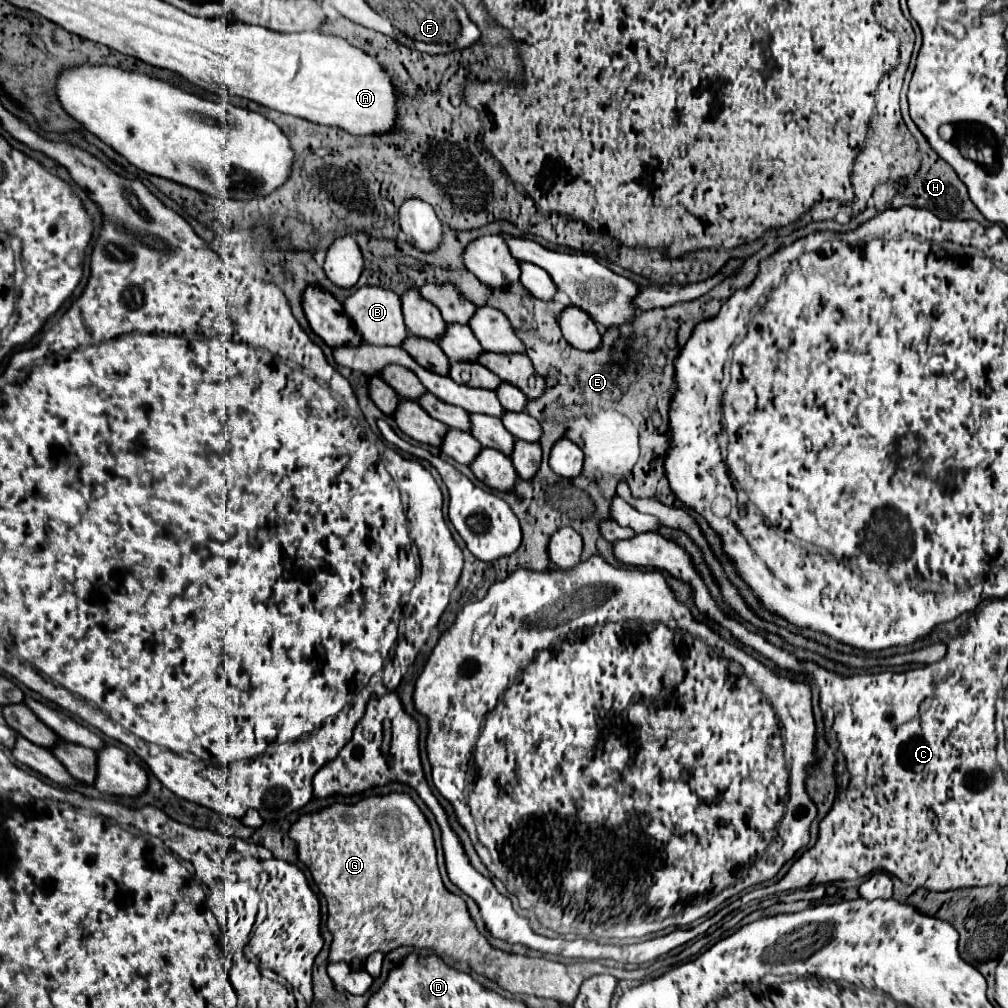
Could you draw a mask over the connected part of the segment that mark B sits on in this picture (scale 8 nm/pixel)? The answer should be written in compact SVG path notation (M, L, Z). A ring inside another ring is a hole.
M361 286L345 298L343 314L349 318L355 332L359 332L359 336L367 344L401 346L401 342L407 336L407 328L401 314L401 300L393 290L379 288L379 286Z

